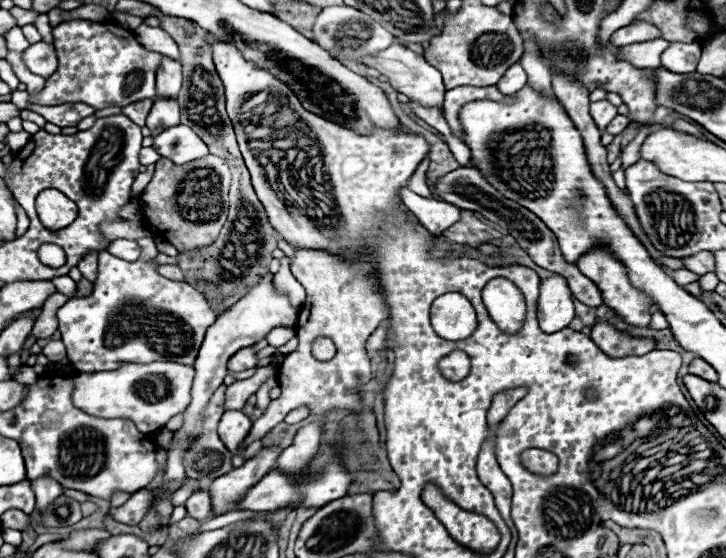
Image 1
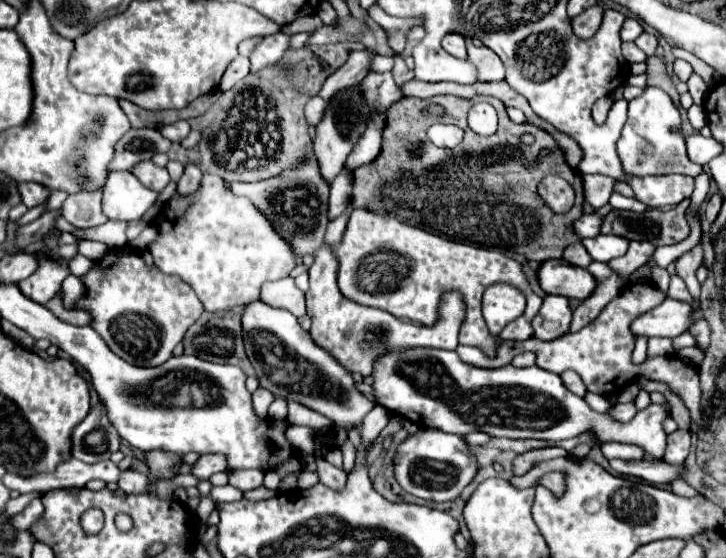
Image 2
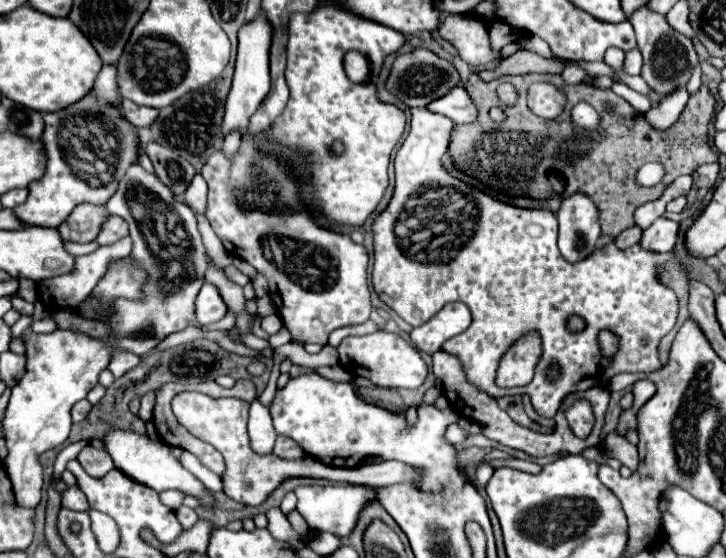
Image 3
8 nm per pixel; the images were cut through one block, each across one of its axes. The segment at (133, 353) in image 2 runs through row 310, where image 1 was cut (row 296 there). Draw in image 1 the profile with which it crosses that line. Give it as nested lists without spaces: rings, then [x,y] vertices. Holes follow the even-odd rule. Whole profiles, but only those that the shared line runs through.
[[[138,238],[136,242],[142,248],[136,262],[100,252],[98,278],[92,294],[70,300],[56,312],[62,342],[78,372],[104,372],[128,362],[150,364],[160,360],[176,360],[192,366],[206,330],[216,322],[216,314],[200,292],[186,282],[174,282],[158,274],[160,264],[154,262],[158,256],[154,238]]]

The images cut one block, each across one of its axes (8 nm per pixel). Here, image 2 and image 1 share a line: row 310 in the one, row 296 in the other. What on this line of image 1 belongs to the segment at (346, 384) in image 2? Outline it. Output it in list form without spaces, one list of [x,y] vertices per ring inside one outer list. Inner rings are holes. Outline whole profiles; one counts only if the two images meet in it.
[[[268,272],[260,280],[260,284],[256,284],[244,298],[240,298],[234,306],[230,306],[224,314],[218,316],[218,320],[208,328],[206,338],[200,348],[200,354],[194,362],[196,378],[194,378],[194,386],[192,386],[192,404],[186,410],[184,426],[178,430],[178,438],[184,444],[190,444],[200,434],[200,428],[202,428],[200,412],[206,408],[212,392],[222,384],[222,378],[227,375],[227,363],[230,357],[241,348],[254,346],[256,342],[264,340],[272,332],[272,328],[294,326],[296,320],[298,320],[298,308],[294,308],[290,304],[286,294],[276,290],[272,272]]]

